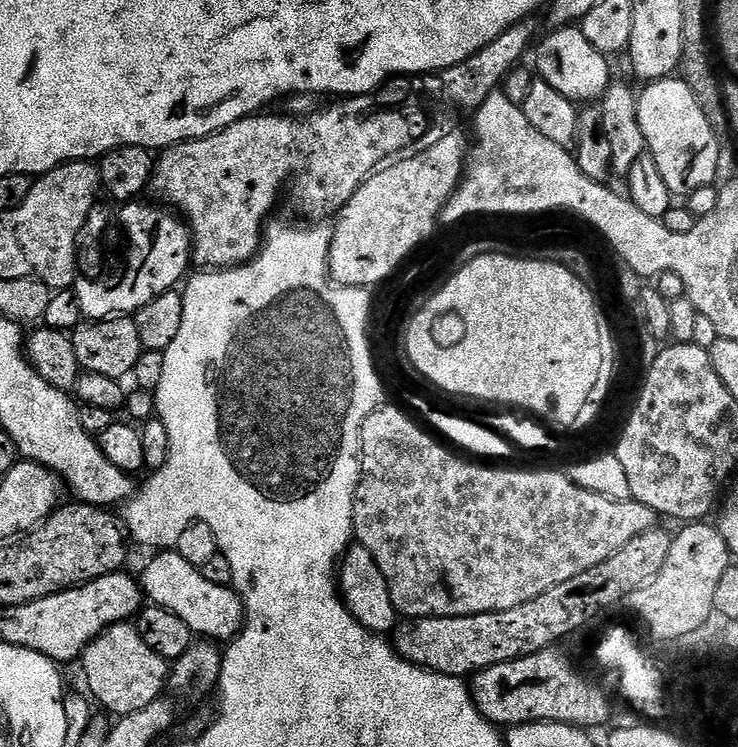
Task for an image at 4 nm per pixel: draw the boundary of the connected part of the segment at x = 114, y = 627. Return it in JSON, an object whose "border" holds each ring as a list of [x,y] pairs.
{"border":[[[125,622],[123,624],[111,624],[104,633],[84,652],[82,665],[84,664],[84,680],[88,683],[87,691],[91,699],[97,705],[101,704],[105,713],[119,718],[130,714],[134,710],[146,710],[155,700],[161,699],[165,695],[164,687],[170,684],[170,664],[169,661],[163,660],[138,634],[135,623]]]}

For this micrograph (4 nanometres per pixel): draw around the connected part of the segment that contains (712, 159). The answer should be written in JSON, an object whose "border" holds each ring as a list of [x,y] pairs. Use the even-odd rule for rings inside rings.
{"border":[[[679,78],[653,80],[645,88],[648,89],[638,96],[638,126],[642,126],[646,151],[658,162],[673,197],[687,198],[702,186],[716,184],[722,142],[714,134],[694,91]]]}

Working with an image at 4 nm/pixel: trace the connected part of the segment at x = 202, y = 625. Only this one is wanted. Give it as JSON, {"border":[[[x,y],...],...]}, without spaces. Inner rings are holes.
{"border":[[[160,550],[153,556],[156,557],[144,568],[142,591],[155,607],[178,614],[193,634],[212,642],[231,642],[240,635],[244,627],[244,603],[235,588],[210,582],[203,577],[201,569],[186,562],[175,550]]]}

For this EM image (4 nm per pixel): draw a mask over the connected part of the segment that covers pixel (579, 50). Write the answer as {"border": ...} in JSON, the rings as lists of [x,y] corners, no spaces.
{"border":[[[560,26],[552,32],[544,41],[539,41],[536,52],[535,71],[539,79],[545,80],[558,94],[562,94],[568,100],[580,106],[588,106],[593,102],[603,101],[608,89],[614,83],[614,73],[609,57],[603,56],[594,46],[590,46],[590,41],[586,34],[581,32],[576,26]]]}

